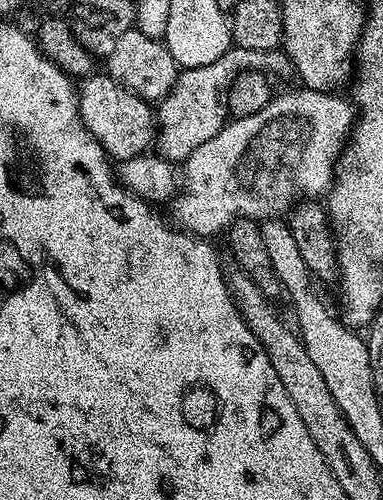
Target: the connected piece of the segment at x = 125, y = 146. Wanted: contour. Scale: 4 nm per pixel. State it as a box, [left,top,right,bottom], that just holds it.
[77,73,157,161]

